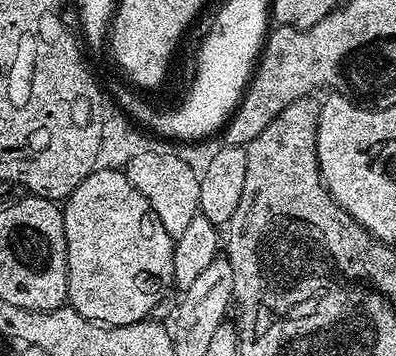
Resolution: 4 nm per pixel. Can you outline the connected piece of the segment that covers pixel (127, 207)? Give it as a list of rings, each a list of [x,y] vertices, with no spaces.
[[[99,167],[66,198],[62,218],[66,236],[66,296],[69,308],[100,325],[131,325],[147,320],[153,314],[156,303],[160,303],[160,299],[171,292],[170,285],[175,284],[175,238],[164,231],[164,223],[160,223],[148,199],[132,187],[121,168]]]

